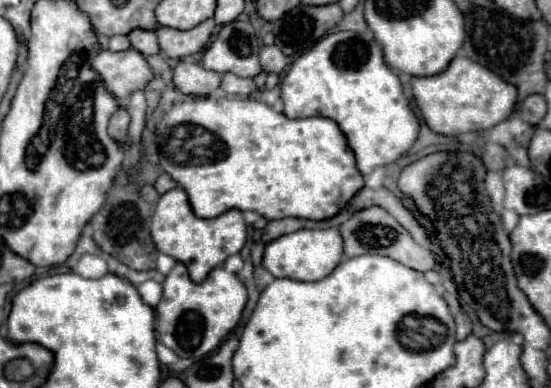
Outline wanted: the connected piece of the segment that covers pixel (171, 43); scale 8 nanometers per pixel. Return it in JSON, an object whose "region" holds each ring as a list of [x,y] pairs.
{"region":[[[207,18],[191,30],[175,30],[175,28],[157,28],[159,48],[167,58],[183,58],[199,52],[211,38],[215,30],[215,20]]]}

